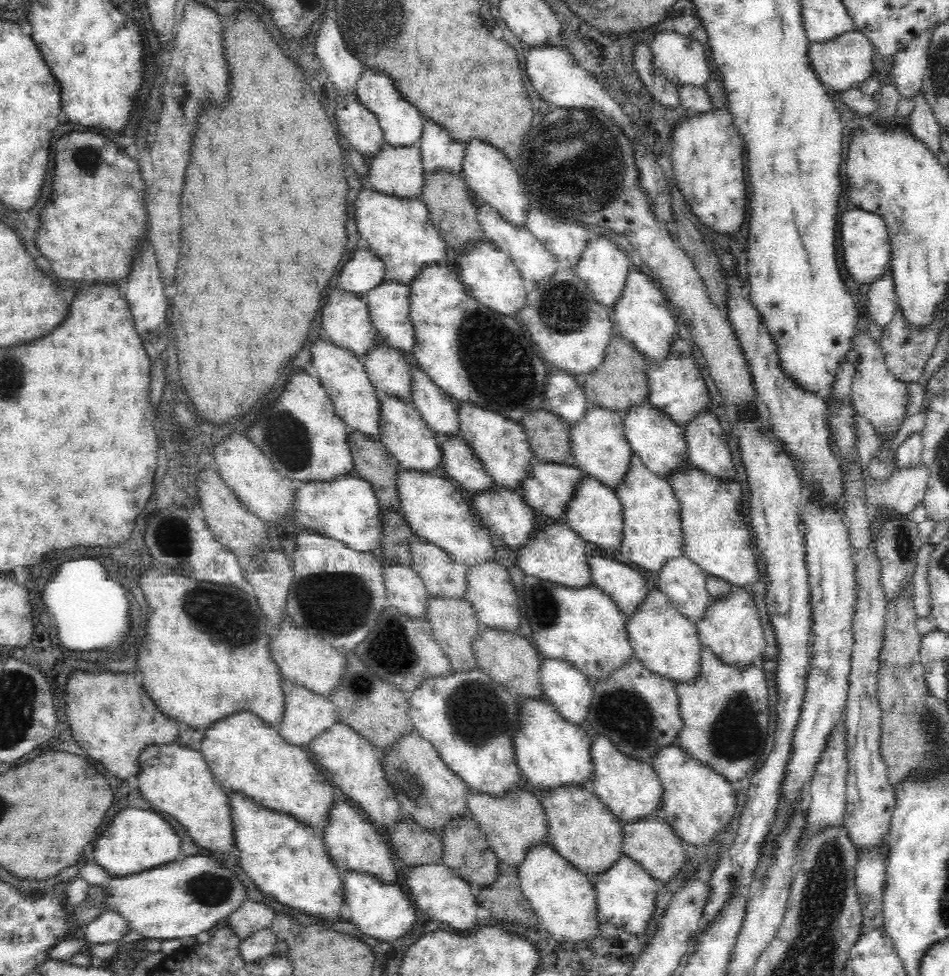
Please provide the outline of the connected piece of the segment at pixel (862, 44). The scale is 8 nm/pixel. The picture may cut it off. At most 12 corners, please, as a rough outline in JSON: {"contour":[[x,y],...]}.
{"contour":[[848,32],[806,49],[826,90],[858,89],[875,73],[872,43]]}

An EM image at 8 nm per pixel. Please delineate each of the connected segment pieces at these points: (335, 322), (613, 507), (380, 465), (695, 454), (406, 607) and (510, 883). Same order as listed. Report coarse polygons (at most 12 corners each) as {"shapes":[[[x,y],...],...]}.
{"shapes":[[[340,288],[320,308],[326,338],[361,358],[381,342],[364,299]],[[582,473],[563,516],[586,542],[616,552],[622,505]],[[348,429],[354,473],[400,512],[399,463],[378,438]],[[710,408],[684,426],[688,460],[722,479],[736,476]],[[411,567],[382,568],[387,602],[425,616],[429,594]],[[497,864],[497,879],[474,888],[493,918],[538,924],[517,868]]]}

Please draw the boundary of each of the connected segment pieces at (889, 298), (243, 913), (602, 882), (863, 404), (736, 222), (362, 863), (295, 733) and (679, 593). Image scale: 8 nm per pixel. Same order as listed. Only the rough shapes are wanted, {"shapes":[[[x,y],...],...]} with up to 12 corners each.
{"shapes":[[[890,269],[870,284],[869,318],[883,331],[899,308]],[[248,899],[226,926],[242,942],[271,927],[272,908]],[[622,854],[590,878],[598,921],[647,930],[661,884]],[[857,330],[850,393],[878,437],[908,418],[908,382],[888,370],[880,345]],[[727,108],[682,118],[676,188],[718,234],[746,218],[740,134]],[[334,802],[321,831],[340,870],[396,882],[392,850],[352,806]],[[282,678],[276,729],[305,747],[338,721],[328,697]],[[683,554],[666,559],[659,591],[696,622],[711,600],[708,574]]]}

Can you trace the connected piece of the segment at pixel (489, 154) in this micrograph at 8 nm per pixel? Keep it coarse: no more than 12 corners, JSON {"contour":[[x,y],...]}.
{"contour":[[469,140],[460,175],[513,225],[530,204],[512,160]]}

